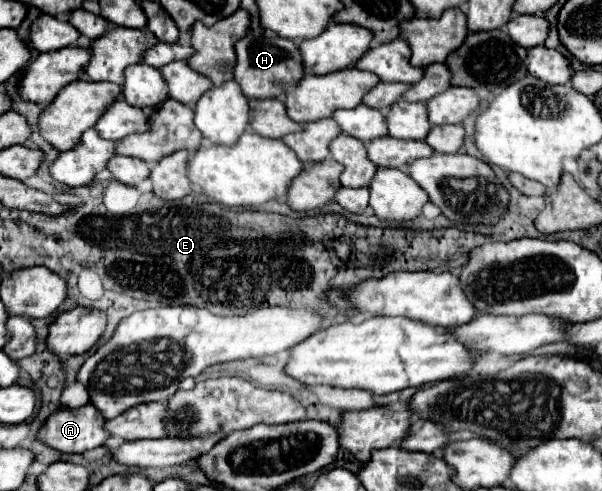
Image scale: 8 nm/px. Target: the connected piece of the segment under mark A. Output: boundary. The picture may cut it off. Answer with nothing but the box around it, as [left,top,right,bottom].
[36,404,110,452]

